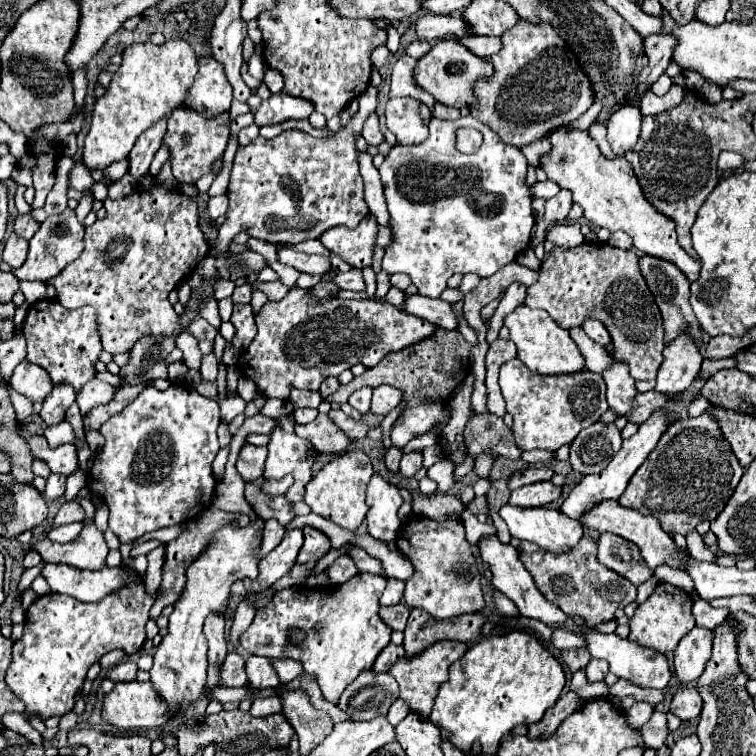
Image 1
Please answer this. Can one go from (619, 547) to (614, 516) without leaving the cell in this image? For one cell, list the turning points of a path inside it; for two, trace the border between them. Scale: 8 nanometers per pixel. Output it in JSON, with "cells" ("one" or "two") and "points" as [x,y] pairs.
{"cells":"two","points":[[601,534],[613,533],[635,543],[638,549],[640,549],[643,560],[654,572]]}

